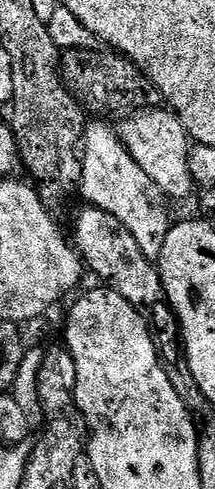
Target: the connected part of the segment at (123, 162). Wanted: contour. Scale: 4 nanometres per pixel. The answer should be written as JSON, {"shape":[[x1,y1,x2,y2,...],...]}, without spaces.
{"shape":[[103,122,86,129,81,145,81,159,83,162,83,183,81,196,93,208,105,210,105,214,113,214,133,238,137,238,137,246,141,246,141,254,145,258,158,261,161,249,165,247,165,238,169,234,173,220,167,217,168,205,161,195,159,188,151,181,149,174,133,162,133,154,125,150,119,141,119,133,114,127]]}

